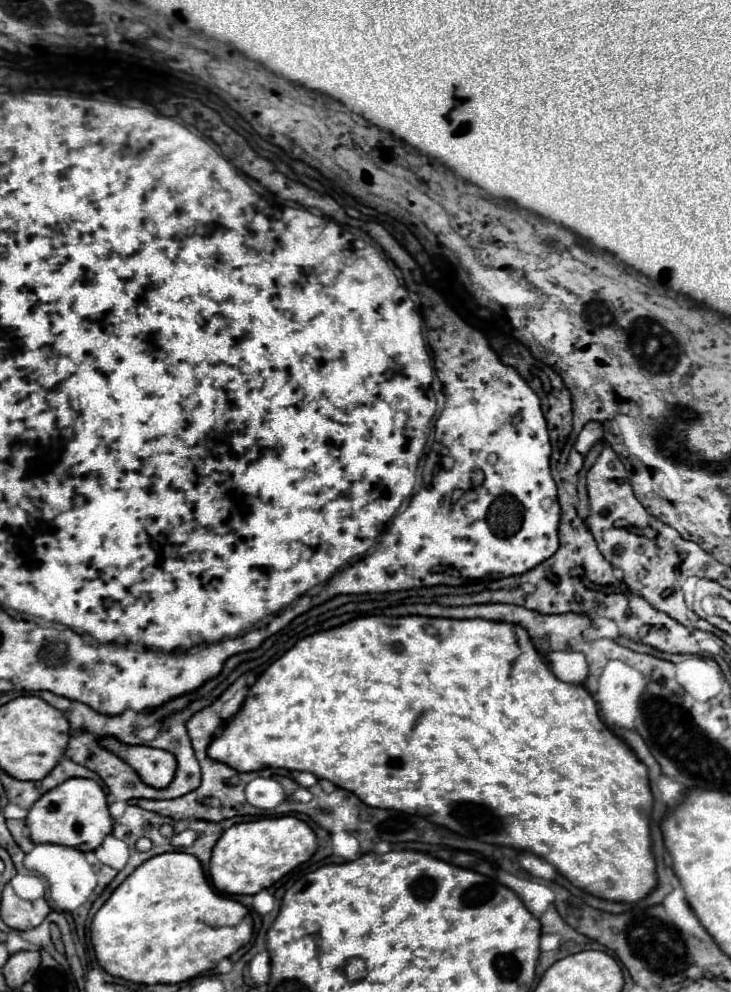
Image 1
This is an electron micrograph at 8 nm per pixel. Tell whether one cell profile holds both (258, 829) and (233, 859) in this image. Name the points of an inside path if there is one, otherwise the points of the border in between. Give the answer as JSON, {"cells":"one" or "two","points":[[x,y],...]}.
{"cells":"one","points":[[233,853]]}

